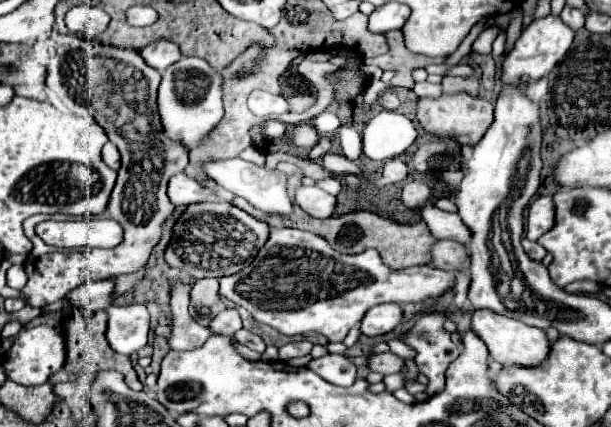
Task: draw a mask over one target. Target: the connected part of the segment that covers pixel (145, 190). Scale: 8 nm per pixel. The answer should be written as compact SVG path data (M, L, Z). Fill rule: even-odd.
M51 34L47 40L47 48L43 42L37 42L31 50L29 50L29 58L39 58L45 68L47 68L47 86L57 94L57 88L81 88L83 92L83 102L91 108L93 118L105 128L109 140L119 148L121 152L121 168L119 168L119 178L117 184L113 188L113 196L109 202L109 208L99 214L105 218L113 218L117 220L123 230L125 230L125 238L121 244L117 244L111 250L101 250L101 248L75 248L65 250L49 246L39 238L35 233L35 224L42 222L41 220L65 221L61 219L61 213L55 214L35 214L29 216L23 222L23 232L25 236L33 242L33 250L27 254L27 260L23 264L25 274L27 274L27 284L21 288L21 294L25 294L27 302L31 302L29 306L33 308L43 308L47 304L53 304L57 300L61 300L69 290L73 290L75 286L81 286L89 280L105 280L105 278L117 278L121 274L129 274L139 270L151 256L151 250L155 248L155 244L161 240L161 232L163 232L163 224L165 220L173 214L175 206L171 204L169 196L167 196L167 182L171 176L179 174L185 170L189 158L189 150L181 148L179 144L173 144L161 128L159 116L157 116L157 88L161 82L161 74L153 68L149 68L139 52L129 52L129 50L119 50L113 46L89 46L89 42L85 38L77 38L77 36L59 36L59 34Z

